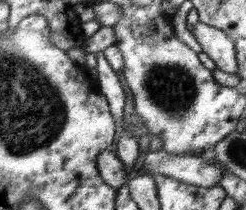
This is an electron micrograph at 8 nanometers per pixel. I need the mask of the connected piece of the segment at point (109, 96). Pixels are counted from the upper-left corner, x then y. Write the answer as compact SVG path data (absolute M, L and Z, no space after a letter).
M103 51L97 52L95 56L97 57L97 66L95 68L99 75L97 81L99 90L106 97L106 100L108 100L111 113L114 116L123 116L124 103L126 101L122 83L118 75L116 75L116 71L110 67L108 61L104 58Z

